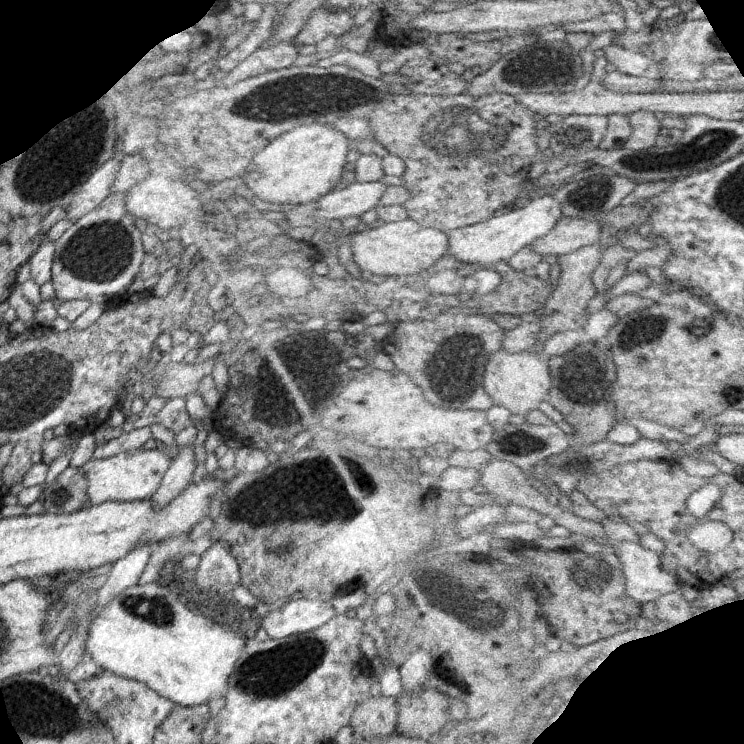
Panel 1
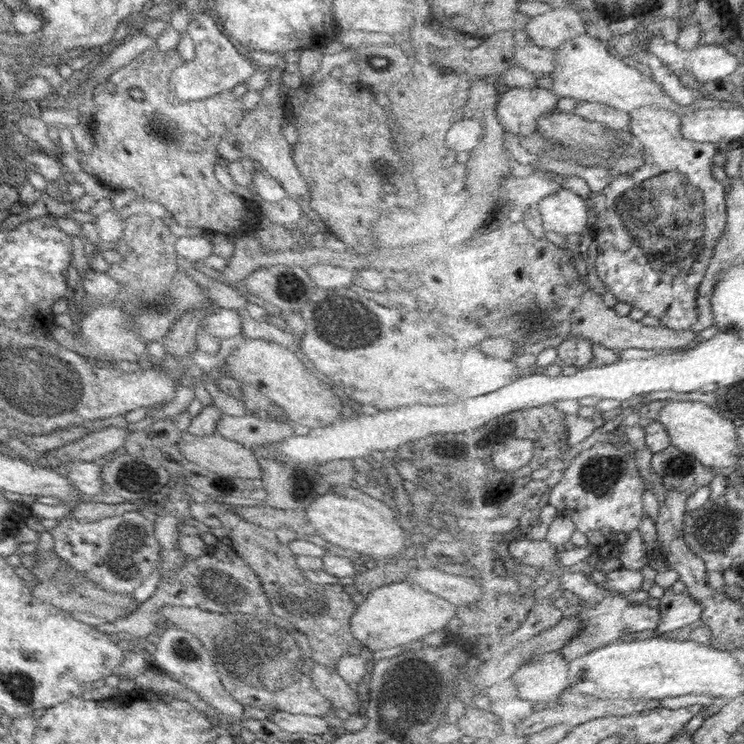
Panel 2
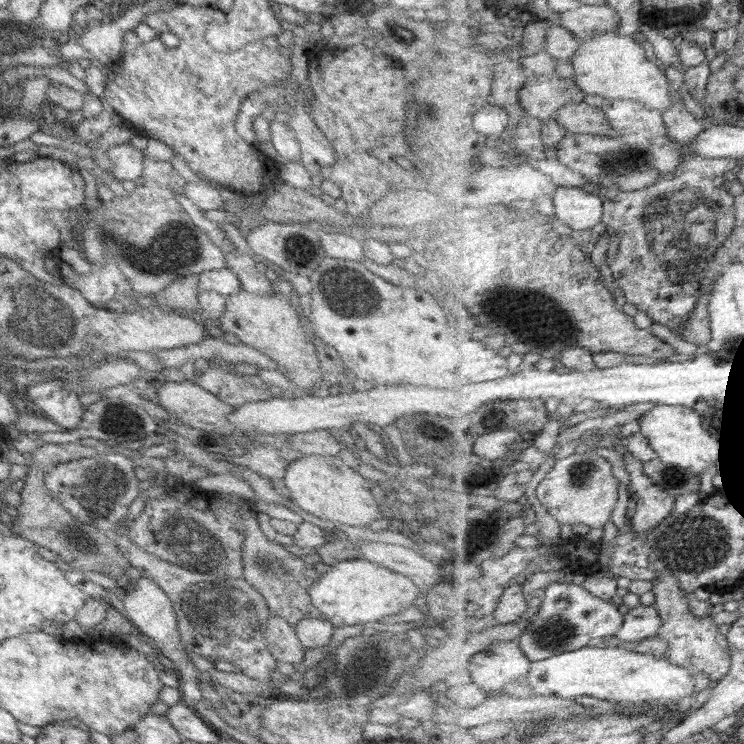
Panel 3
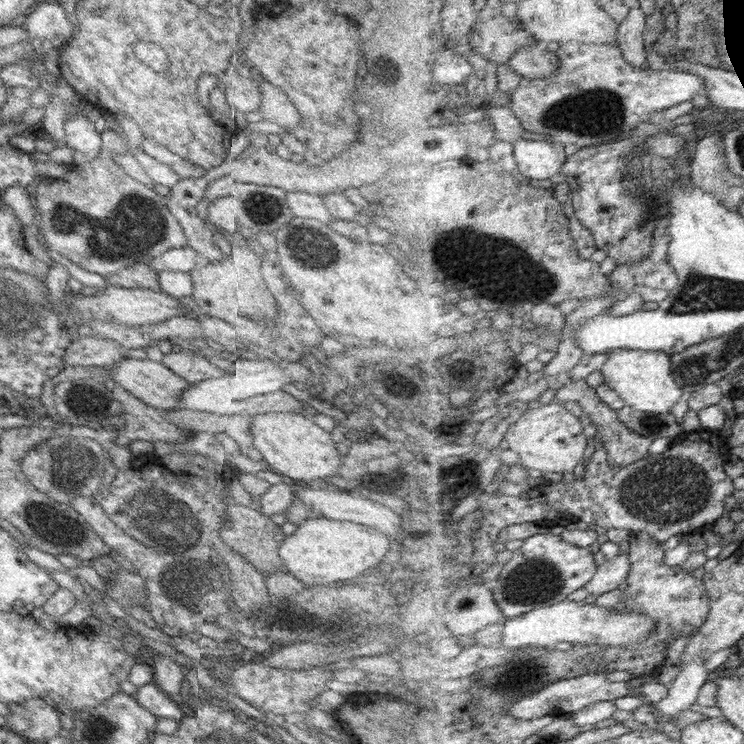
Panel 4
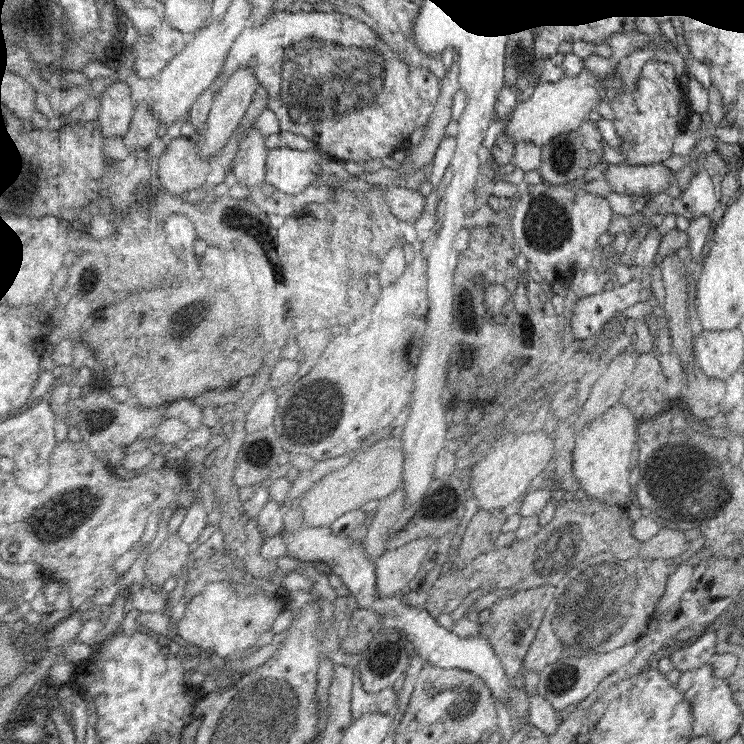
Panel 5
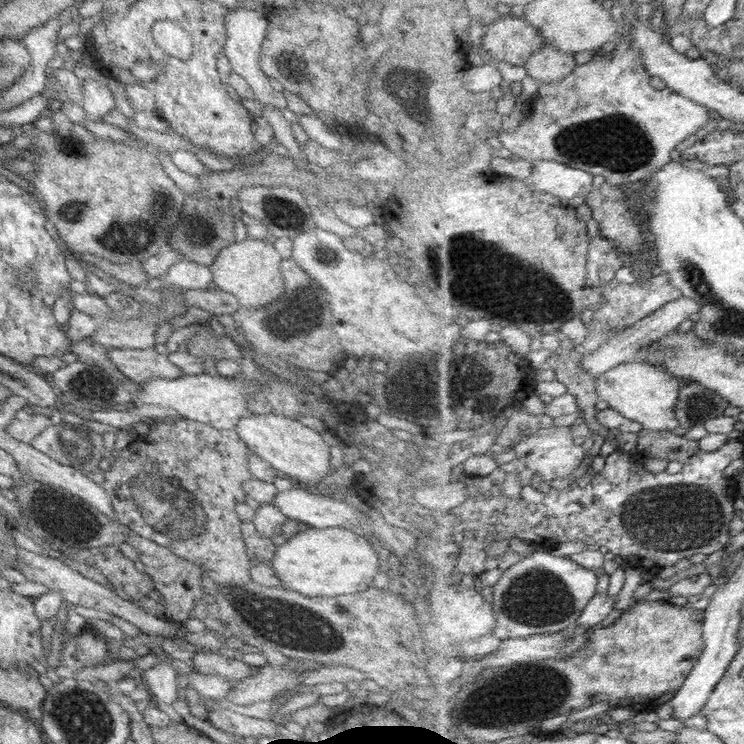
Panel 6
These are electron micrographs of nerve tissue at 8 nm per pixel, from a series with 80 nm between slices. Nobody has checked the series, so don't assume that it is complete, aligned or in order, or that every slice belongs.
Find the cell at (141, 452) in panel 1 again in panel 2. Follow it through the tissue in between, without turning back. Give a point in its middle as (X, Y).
(694, 427)

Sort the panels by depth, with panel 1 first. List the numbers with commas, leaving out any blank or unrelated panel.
1, 6, 4, 3, 2, 5

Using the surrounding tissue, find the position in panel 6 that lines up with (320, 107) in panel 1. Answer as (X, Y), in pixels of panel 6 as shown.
(271, 602)

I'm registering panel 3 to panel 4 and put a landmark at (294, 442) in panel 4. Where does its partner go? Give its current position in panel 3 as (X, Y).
(322, 484)

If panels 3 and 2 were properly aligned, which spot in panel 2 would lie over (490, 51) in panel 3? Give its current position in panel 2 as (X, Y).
(455, 65)

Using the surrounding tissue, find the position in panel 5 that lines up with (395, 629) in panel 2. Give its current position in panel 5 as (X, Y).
(616, 474)

